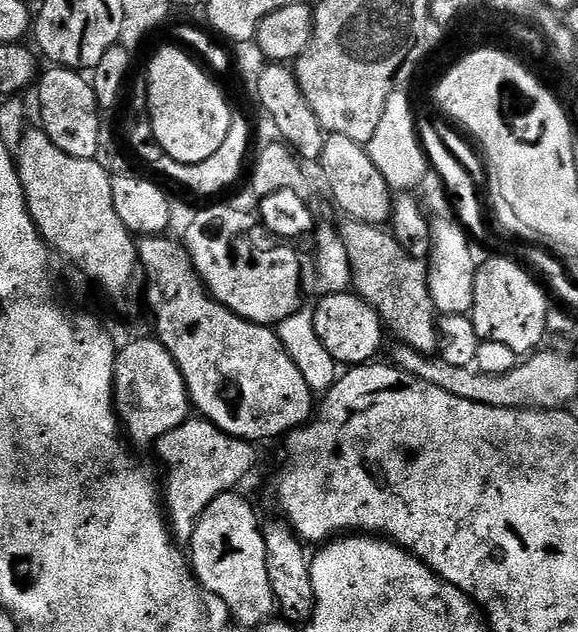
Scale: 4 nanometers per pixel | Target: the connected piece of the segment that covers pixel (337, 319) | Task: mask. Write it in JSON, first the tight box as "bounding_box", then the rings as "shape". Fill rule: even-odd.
{"bounding_box":[312,291,387,366],"shape":[[[352,291],[320,297],[317,312],[312,313],[315,333],[341,366],[368,364],[378,359],[377,351],[385,344],[387,325],[380,312],[369,301]]]}

